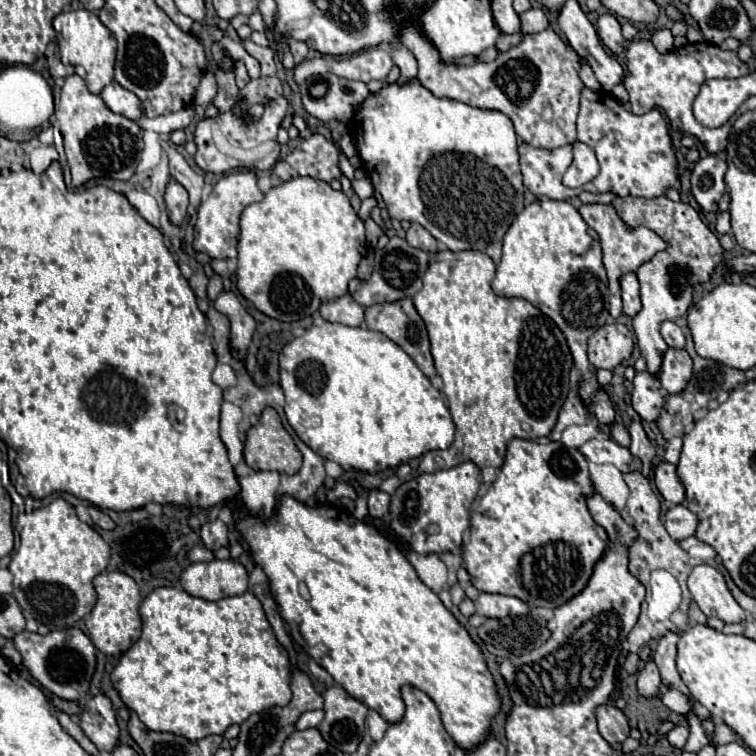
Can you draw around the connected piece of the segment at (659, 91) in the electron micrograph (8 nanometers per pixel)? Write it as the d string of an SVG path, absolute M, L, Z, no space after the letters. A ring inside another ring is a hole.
M636 40L628 48L628 76L624 78L624 86L630 94L630 104L634 114L644 114L652 108L662 108L672 124L672 128L678 128L684 134L696 136L710 154L716 154L726 148L726 142L733 126L730 119L720 128L706 128L696 122L692 114L692 102L708 78L738 78L748 74L746 62L738 58L732 50L722 50L708 42L698 44L686 44L680 50L672 50L668 54L660 54L650 40Z

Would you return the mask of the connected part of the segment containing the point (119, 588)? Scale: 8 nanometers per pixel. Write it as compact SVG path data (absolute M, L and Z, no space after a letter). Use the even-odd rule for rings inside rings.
M102 572L94 578L94 588L98 594L98 600L86 620L86 628L88 634L94 642L94 646L108 656L120 656L124 654L138 638L142 632L142 622L140 622L140 614L138 614L138 606L140 606L140 590L138 584L122 572Z

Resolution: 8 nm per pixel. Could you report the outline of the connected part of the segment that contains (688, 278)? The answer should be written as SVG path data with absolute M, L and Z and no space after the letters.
M616 196L610 202L610 206L618 212L618 216L624 220L628 228L646 226L668 244L666 250L654 254L654 258L650 258L650 262L644 262L636 272L640 280L642 308L632 318L632 328L638 340L638 348L646 358L648 372L656 376L662 364L662 354L668 348L660 334L660 324L664 320L676 320L688 312L692 304L694 282L708 282L712 278L716 266L724 260L724 248L720 246L716 234L700 220L698 212L690 204L672 202L666 196L650 200L636 196Z

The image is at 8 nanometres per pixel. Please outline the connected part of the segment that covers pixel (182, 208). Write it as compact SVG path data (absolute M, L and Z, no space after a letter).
M170 182L166 186L166 208L170 212L170 222L174 224L182 224L186 220L186 208L188 208L188 192L178 184L178 182Z

